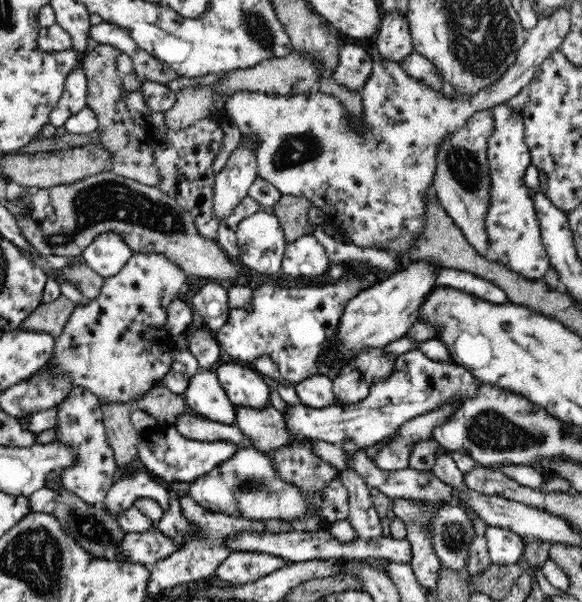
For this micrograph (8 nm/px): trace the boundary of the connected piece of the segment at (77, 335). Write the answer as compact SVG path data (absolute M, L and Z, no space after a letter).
M135 251L117 274L104 278L95 300L73 309L47 365L63 371L73 386L89 389L100 402L136 402L170 371L175 337L166 329L167 311L187 277L163 253Z

